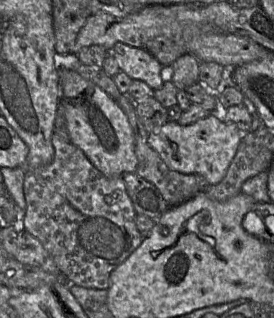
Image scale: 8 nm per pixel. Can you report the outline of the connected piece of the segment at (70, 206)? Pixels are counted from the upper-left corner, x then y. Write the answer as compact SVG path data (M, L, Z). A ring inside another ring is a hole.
M56 133L52 136L54 147L54 157L52 161L41 167L24 167L24 197L26 207L23 211L22 224L24 230L36 237L46 251L51 255L62 276L69 284L76 284L85 288L108 289L110 284L110 274L123 263L142 243L144 236L138 231L135 223L136 211L127 193L125 182L122 177L106 177L103 175L86 157L84 152L69 141L61 139Z

